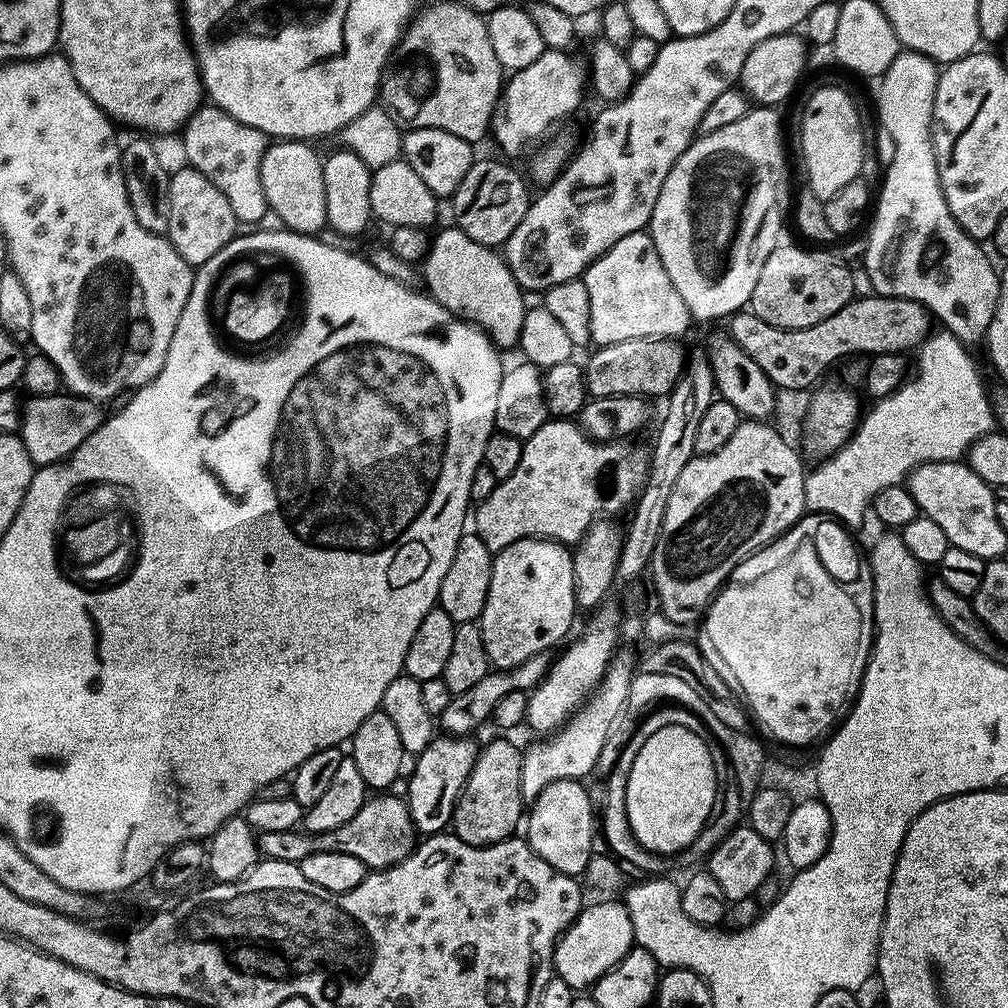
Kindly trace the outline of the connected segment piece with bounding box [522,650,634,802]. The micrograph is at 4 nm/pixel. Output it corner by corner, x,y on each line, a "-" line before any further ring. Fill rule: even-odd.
624,650
617,651
606,670
603,683
583,711
573,716
551,738
545,739
548,740
545,744
536,744
524,752
522,798
526,802
535,801
551,783
563,780
583,781
584,776
593,775
598,754
602,754
608,736
614,732
622,713
628,707
628,695
631,692
633,677
631,654

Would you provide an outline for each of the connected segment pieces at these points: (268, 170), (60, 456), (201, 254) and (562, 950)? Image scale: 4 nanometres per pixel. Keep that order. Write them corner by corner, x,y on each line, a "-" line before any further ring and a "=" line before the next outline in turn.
303,140
269,143
260,167
262,190
266,194
271,215
276,215
287,231
298,232
301,236
320,234
320,231
325,231
328,222
324,161
321,153
316,153
312,148
315,147
=
71,394
54,396
33,396
25,399
22,404
24,416
20,420
20,441
26,446
33,465
58,464
67,461
94,430
105,419
101,405
95,400
87,400
=
183,166
173,171
168,178
168,231
167,239
182,254
186,263
199,266
205,264
222,246
226,246
238,232
238,221
226,194
207,180
197,168
=
592,904
583,909
574,923
564,931
563,936
556,941
556,952
552,955
552,967
555,975
566,982
573,990
588,990
608,972
614,970
628,956
628,951
634,947
632,938
632,923
627,907
620,904

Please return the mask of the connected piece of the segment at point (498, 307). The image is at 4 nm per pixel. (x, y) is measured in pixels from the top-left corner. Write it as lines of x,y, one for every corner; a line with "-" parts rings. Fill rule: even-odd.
449,226
431,237
423,268
424,280
428,283
426,292
433,300
458,319
487,332
497,348
515,349
519,345
526,296
508,268
508,261
496,248
482,246
459,228

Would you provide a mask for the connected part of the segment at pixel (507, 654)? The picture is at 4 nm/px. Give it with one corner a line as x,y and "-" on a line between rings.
519,540
506,550
495,553
490,574
490,590
482,610
478,627
491,667
496,670
513,670
535,656
543,656
572,628
572,619
578,615
576,583
572,552
554,540

